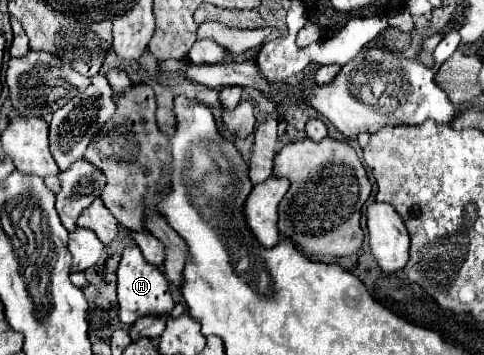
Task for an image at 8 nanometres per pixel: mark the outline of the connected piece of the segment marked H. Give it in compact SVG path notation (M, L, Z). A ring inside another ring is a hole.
M126 247L122 251L116 277L118 277L118 305L120 305L118 317L124 325L132 325L142 315L168 315L172 311L174 301L172 301L166 277L158 271L158 267L150 265L144 259L138 247Z

